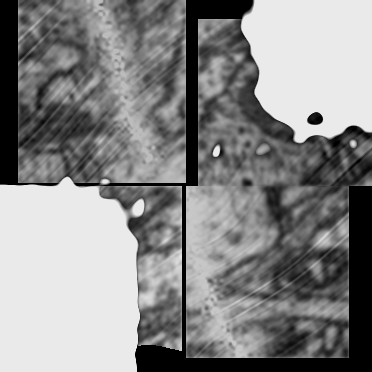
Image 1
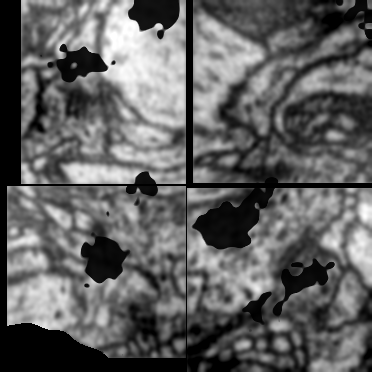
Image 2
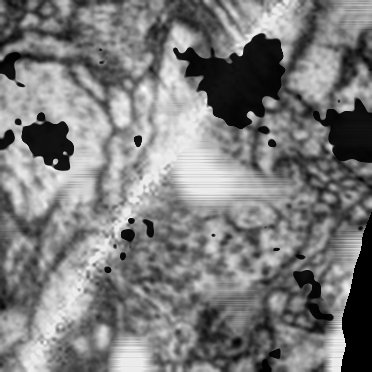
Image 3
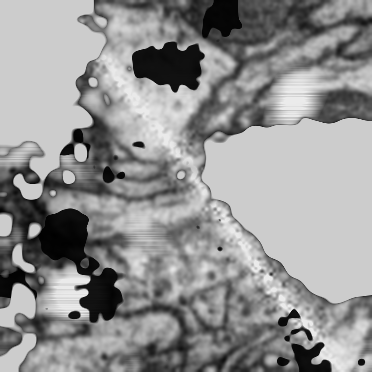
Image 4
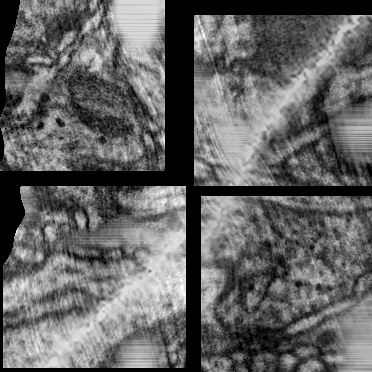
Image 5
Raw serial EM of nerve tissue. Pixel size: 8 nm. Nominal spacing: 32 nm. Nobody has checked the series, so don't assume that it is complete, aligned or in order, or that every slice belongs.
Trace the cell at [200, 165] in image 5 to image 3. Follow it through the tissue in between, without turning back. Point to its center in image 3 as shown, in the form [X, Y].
[120, 110]

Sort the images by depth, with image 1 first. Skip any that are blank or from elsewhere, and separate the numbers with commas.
1, 5, 4, 2, 3

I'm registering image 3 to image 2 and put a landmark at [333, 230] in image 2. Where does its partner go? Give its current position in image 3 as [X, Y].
[194, 353]

